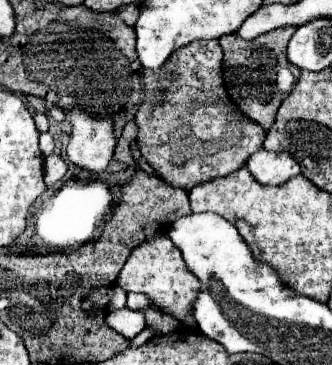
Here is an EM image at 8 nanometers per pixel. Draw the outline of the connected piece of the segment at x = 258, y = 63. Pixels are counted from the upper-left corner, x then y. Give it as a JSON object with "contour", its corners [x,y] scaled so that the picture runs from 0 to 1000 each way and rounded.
{"contour":[[[867,71],[867,77],[837,77],[819,88],[801,88],[765,110],[735,110],[711,93],[663,104],[663,126],[675,142],[669,214],[675,214],[681,252],[735,318],[753,323],[759,334],[783,340],[795,356],[813,356],[849,274],[867,263],[861,252],[843,252],[831,241],[837,186],[867,186],[892,214],[904,208],[904,186],[880,181],[861,159],[861,126],[867,126],[880,93],[886,93],[886,77]]]}

